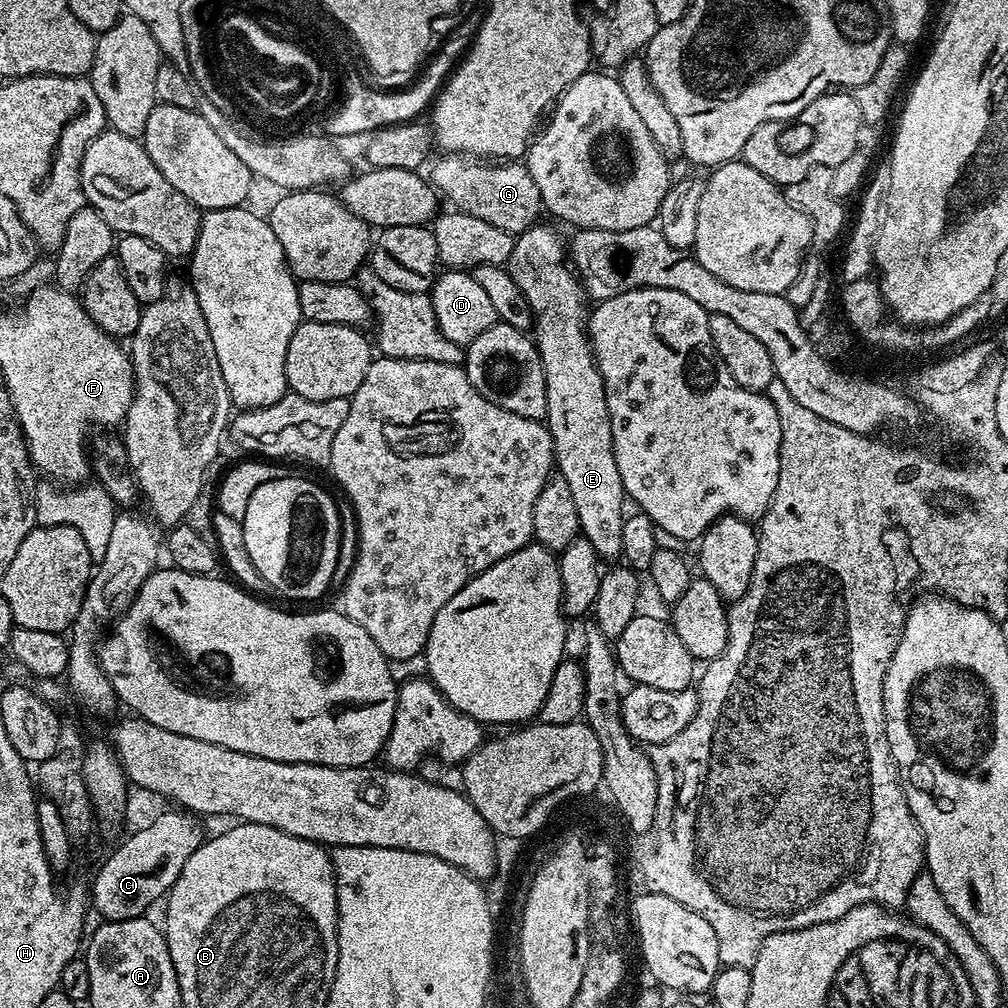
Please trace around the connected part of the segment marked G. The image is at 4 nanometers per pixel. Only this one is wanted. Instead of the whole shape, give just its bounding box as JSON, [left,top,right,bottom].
[430,154,542,234]

